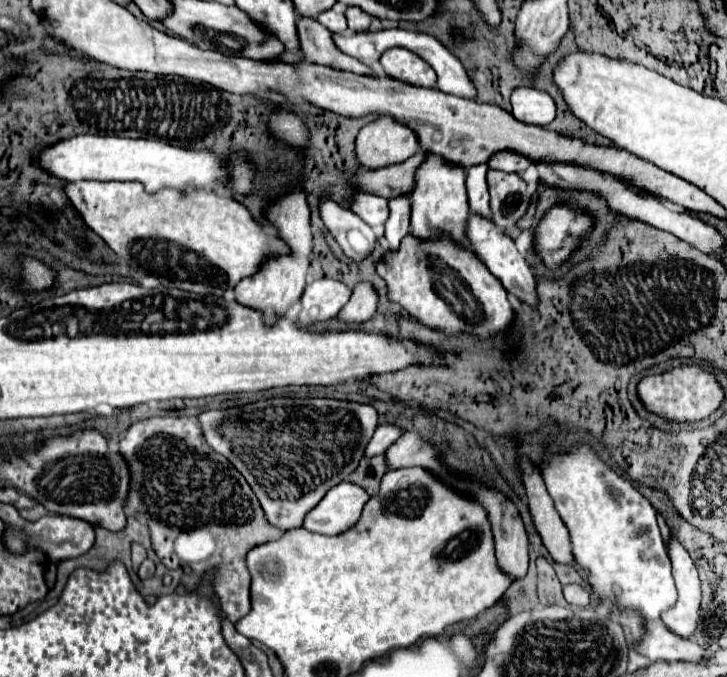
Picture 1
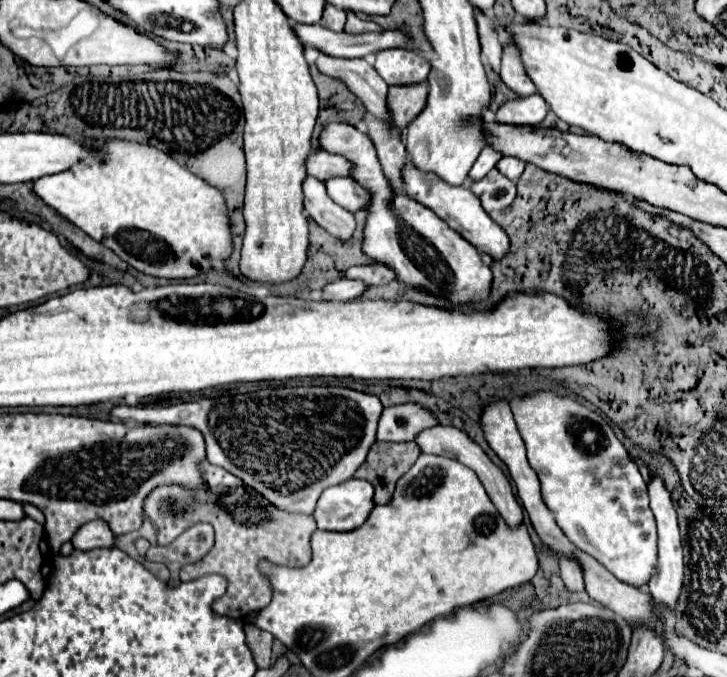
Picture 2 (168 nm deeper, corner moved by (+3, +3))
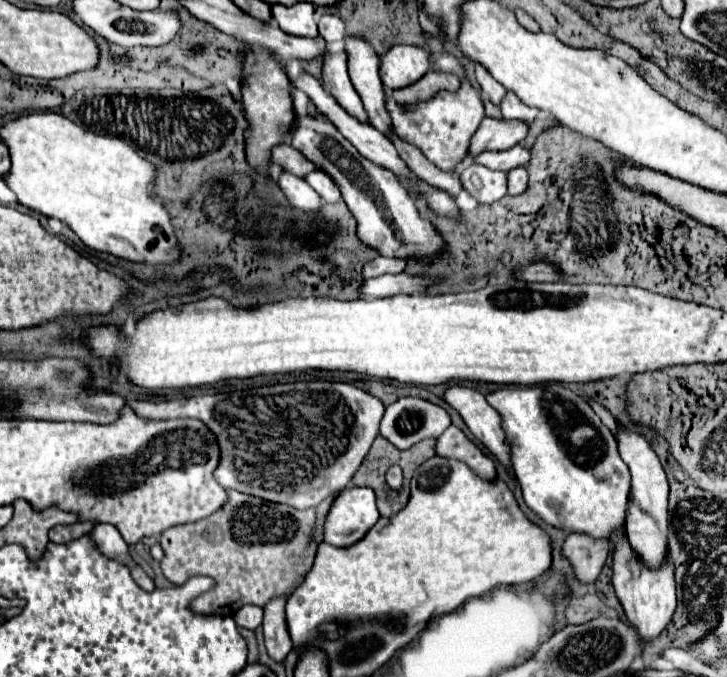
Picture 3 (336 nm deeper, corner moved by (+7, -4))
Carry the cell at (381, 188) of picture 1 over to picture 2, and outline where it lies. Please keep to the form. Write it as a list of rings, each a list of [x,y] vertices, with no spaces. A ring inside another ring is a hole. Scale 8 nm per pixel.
[[[314,149],[306,161],[306,173],[320,181],[326,181],[332,177],[348,177],[350,171],[352,171],[352,163],[348,163],[340,155],[326,153],[324,149]]]

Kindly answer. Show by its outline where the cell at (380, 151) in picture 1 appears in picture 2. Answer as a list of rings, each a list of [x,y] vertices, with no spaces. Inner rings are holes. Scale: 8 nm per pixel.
[[[416,83],[416,85],[396,85],[388,91],[388,109],[392,111],[392,123],[402,133],[408,127],[408,121],[412,121],[426,105],[428,95],[428,83]]]

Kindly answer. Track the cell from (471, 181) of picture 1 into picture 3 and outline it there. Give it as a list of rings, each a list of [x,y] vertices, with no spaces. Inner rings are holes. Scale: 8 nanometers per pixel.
[[[512,146],[502,152],[480,152],[478,156],[472,158],[472,162],[486,166],[490,170],[512,170],[516,166],[526,166],[528,156],[530,156],[530,150],[522,146]]]

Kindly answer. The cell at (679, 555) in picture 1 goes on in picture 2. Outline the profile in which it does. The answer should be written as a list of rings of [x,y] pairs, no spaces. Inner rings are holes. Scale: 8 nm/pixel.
[[[656,475],[650,477],[648,481],[648,497],[650,497],[650,509],[656,517],[656,525],[658,525],[658,563],[656,563],[656,577],[652,577],[652,581],[648,583],[650,595],[668,605],[668,607],[676,607],[680,589],[682,589],[682,581],[684,581],[684,557],[682,557],[682,541],[680,541],[680,531],[678,531],[678,519],[676,519],[676,509],[670,501],[668,489],[664,485],[664,481]]]

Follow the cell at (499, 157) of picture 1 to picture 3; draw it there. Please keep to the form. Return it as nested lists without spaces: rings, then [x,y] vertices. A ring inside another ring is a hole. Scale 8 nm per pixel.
[[[518,166],[518,168],[512,168],[508,170],[508,194],[520,194],[524,192],[524,186],[528,182],[528,172],[524,166]]]

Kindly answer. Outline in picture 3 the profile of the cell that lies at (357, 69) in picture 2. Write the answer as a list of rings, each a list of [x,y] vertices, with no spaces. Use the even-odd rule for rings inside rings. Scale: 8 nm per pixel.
[[[390,132],[390,142],[394,144],[394,148],[398,150],[400,158],[408,164],[408,168],[412,168],[412,172],[416,172],[416,176],[420,176],[424,182],[432,184],[434,188],[446,188],[448,192],[452,192],[452,196],[460,194],[460,180],[458,180],[458,172],[444,172],[440,168],[436,168],[418,148],[414,148],[412,144],[402,142],[396,132]]]

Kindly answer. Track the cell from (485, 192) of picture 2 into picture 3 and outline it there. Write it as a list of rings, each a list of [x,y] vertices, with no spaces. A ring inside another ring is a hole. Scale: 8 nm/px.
[[[470,164],[460,174],[462,188],[478,200],[478,204],[492,204],[506,196],[506,172],[488,170],[478,164]]]

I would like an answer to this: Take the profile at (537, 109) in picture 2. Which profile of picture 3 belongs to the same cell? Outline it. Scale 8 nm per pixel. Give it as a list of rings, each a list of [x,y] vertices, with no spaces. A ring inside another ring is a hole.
[[[484,118],[476,136],[472,138],[472,148],[468,158],[484,150],[508,150],[522,142],[528,134],[528,124],[524,120],[504,120],[504,118]]]

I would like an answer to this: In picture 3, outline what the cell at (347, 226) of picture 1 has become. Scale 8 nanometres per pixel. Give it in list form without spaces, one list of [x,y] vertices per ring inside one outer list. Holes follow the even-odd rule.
[[[282,170],[278,176],[278,186],[294,208],[310,214],[318,214],[322,210],[320,196],[306,184],[304,178],[296,178],[290,172]]]

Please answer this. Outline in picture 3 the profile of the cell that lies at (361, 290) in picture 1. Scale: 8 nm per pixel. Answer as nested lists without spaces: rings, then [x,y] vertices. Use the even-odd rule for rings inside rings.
[[[378,256],[372,262],[364,264],[362,278],[374,278],[374,276],[382,276],[382,274],[400,274],[404,270],[404,266],[406,266],[406,260]]]

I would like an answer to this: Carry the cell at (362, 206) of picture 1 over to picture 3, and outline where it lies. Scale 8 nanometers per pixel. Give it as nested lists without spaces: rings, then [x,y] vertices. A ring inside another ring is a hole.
[[[316,170],[316,172],[308,174],[308,176],[306,176],[306,182],[308,182],[308,184],[320,194],[320,198],[322,198],[324,202],[328,202],[328,204],[334,204],[334,202],[338,202],[338,200],[342,198],[338,186],[334,184],[334,180],[332,180],[326,172],[322,172],[322,170]]]

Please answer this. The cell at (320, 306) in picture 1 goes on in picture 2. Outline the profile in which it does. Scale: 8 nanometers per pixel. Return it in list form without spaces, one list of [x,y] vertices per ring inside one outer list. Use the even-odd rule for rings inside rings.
[[[338,279],[334,283],[328,283],[322,289],[322,299],[326,301],[350,301],[360,297],[364,291],[368,289],[368,285],[364,285],[362,281],[356,279]]]

